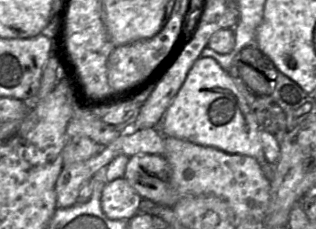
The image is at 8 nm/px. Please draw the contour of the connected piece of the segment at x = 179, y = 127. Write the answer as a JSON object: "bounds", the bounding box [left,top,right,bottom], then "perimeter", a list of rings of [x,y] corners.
{"bounds":[158,57,275,180],"perimeter":[[[199,57],[194,62],[158,129],[164,136],[212,147],[228,154],[253,157],[266,177],[272,180],[275,165],[266,161],[256,119],[232,77],[213,58]]]}

